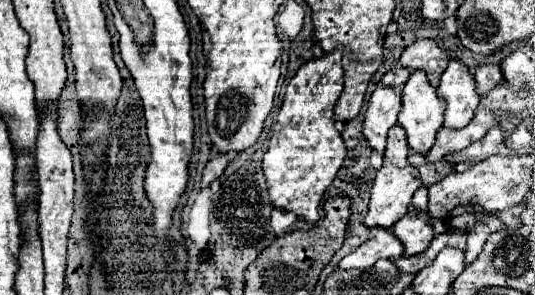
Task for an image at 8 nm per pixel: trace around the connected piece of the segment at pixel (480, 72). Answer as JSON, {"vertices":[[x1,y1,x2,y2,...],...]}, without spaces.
{"vertices":[[479,66,475,72,475,82,477,82,477,94,483,96,487,94,491,88,495,88,495,84,503,82,503,74,499,66]]}

